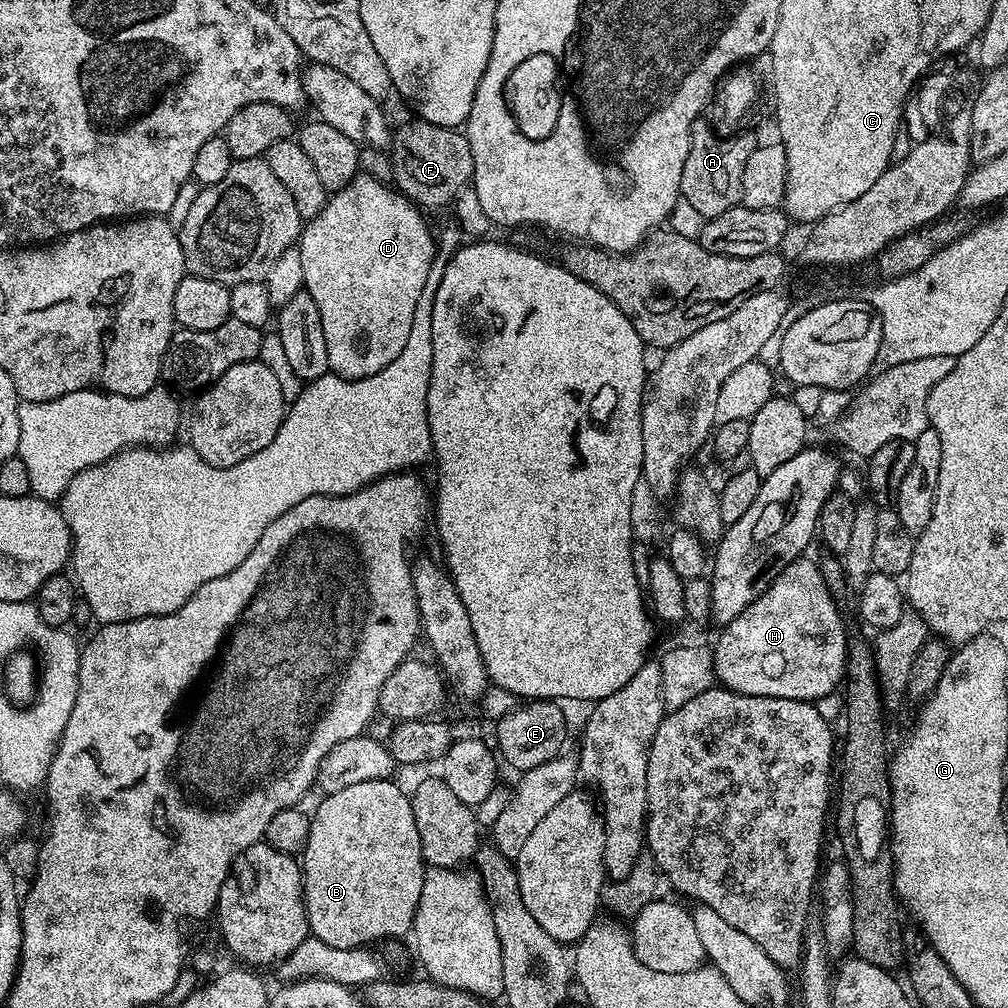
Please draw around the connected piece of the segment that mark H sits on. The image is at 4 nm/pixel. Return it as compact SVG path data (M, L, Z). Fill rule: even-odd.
M801 558L790 562L790 566L786 566L782 570L782 574L778 574L778 578L774 578L774 582L770 585L761 596L754 602L750 602L750 606L746 606L746 610L742 610L742 614L738 614L738 618L734 618L729 624L723 625L719 629L720 637L717 638L716 644L711 649L713 656L713 666L715 668L715 679L719 681L723 687L728 688L732 692L738 694L746 694L747 696L769 696L770 698L790 698L791 700L807 700L809 702L820 702L823 696L828 696L832 691L841 687L844 678L844 662L848 658L849 637L844 637L844 620L840 617L840 612L836 609L837 601L830 594L830 590L826 586L826 582L822 582L822 574L820 573L819 563L814 559Z

